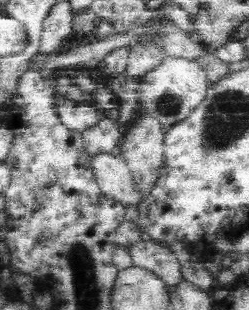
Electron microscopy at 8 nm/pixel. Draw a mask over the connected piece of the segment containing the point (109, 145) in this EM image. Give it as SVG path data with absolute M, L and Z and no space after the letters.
M115 116L105 117L96 128L92 128L84 134L83 147L86 156L94 160L98 154L114 154L118 152L122 140L123 128L115 121Z

